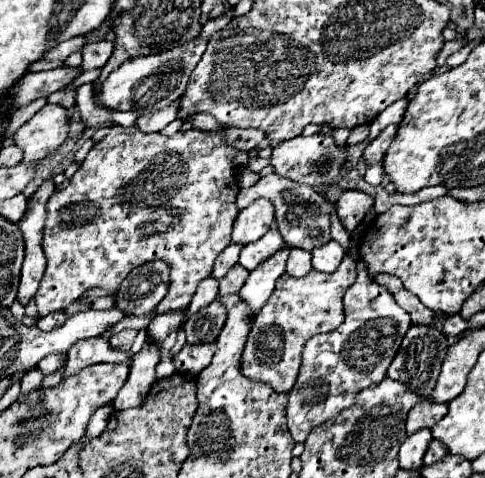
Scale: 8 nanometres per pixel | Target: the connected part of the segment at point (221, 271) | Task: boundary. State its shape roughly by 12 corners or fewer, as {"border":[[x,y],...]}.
{"border":[[231,243],[215,259],[211,275],[221,277],[237,263],[241,245]]}

